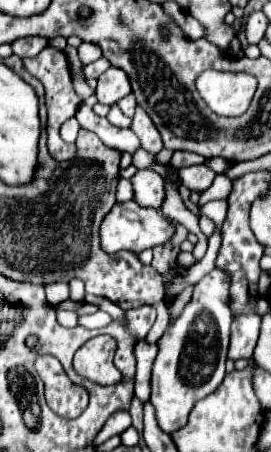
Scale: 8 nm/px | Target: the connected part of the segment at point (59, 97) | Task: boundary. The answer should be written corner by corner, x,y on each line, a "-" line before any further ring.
45,47
37,57
31,59
23,59
25,69
37,77
45,89
45,103
47,105
47,146
49,153
56,161
69,161
73,159
75,149
71,145
67,145
60,137
60,127
71,117
75,117
79,105
81,105
81,97
75,93
73,89
73,81
71,81
71,71
69,71
69,63
63,51
57,51
53,47

